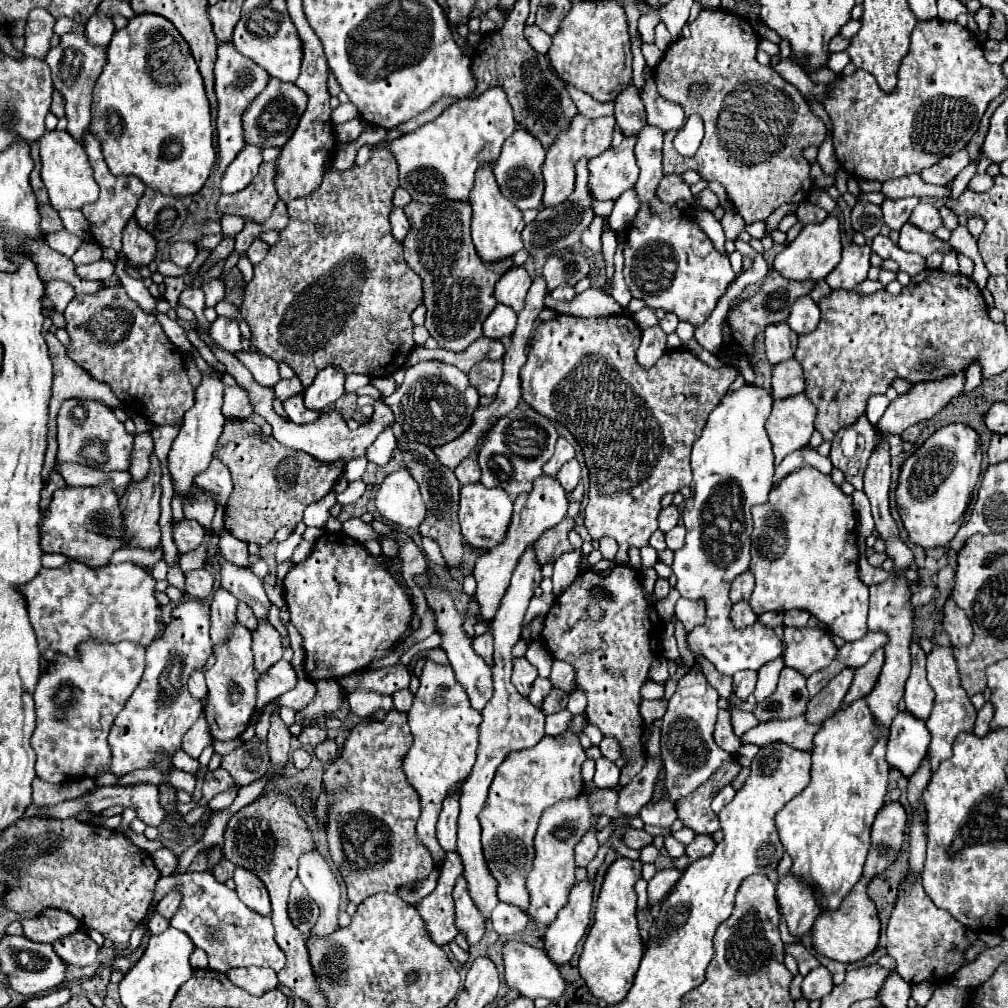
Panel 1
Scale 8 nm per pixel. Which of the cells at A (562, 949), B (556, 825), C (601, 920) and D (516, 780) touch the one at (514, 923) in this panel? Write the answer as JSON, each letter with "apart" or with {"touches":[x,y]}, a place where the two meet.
{"A":"apart","B":{"touches":[528,917]},"C":"apart","D":{"touches":[513,904]}}

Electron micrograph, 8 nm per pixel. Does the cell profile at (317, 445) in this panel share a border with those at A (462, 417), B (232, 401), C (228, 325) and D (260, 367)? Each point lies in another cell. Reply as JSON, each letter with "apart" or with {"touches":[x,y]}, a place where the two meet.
{"A":{"touches":[390,408]},"B":{"touches":[249,395]},"C":{"touches":[218,344]},"D":{"touches":[251,373]}}

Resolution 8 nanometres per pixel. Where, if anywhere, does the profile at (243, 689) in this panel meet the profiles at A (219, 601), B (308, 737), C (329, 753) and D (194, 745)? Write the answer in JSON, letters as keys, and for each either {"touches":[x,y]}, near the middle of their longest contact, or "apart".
{"A":{"touches":[227,634]},"B":"apart","C":"apart","D":{"touches":[208,727]}}

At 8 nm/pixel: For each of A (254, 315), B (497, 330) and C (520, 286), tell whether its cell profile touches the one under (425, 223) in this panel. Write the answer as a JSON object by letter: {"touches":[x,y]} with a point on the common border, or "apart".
{"A":{"touches":[413,271]},"B":{"touches":[486,318]},"C":{"touches":[497,281]}}

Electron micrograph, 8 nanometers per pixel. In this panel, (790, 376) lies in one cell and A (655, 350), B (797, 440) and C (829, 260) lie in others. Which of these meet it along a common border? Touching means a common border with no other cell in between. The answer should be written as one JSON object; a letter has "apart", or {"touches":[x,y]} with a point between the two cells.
{"A":"apart","B":{"touches":[788,397]},"C":"apart"}

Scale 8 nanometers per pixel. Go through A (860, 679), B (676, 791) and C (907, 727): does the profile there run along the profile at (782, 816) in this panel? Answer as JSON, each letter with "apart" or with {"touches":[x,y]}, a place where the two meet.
{"A":{"touches":[853,701]},"B":"apart","C":{"touches":[885,749]}}

